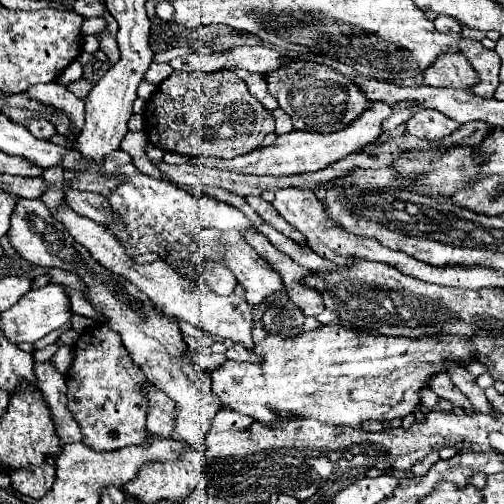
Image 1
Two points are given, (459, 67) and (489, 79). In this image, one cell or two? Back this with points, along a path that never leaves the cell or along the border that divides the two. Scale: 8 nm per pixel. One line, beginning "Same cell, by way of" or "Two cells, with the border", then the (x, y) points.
Two cells, with the border (460, 53), (463, 53), (463, 56), (467, 58), (472, 69), (476, 72), (476, 83), (472, 83), (472, 86), (469, 86), (467, 89)

